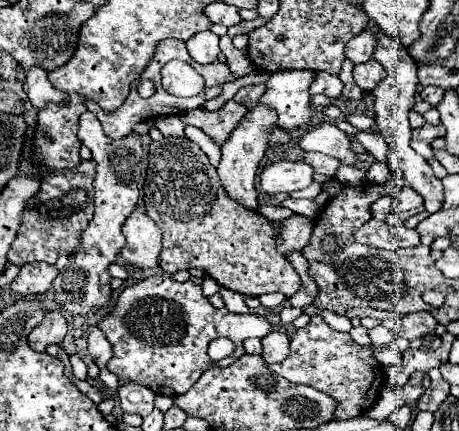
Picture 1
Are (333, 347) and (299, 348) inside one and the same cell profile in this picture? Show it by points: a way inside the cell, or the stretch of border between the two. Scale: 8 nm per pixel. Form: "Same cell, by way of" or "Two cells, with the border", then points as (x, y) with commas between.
Same cell, by way of (316, 346)

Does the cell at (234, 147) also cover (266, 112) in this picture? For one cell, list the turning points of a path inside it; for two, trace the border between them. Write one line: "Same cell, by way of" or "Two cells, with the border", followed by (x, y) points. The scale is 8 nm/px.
Same cell, by way of (252, 130)

